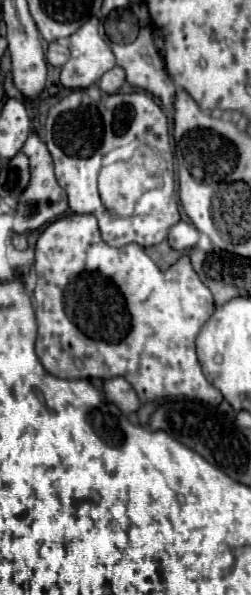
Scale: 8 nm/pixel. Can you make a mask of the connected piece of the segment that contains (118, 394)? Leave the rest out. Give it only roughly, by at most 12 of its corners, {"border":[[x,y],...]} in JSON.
{"border":[[122,377],[104,381],[104,395],[122,413],[140,405],[136,391]]}

